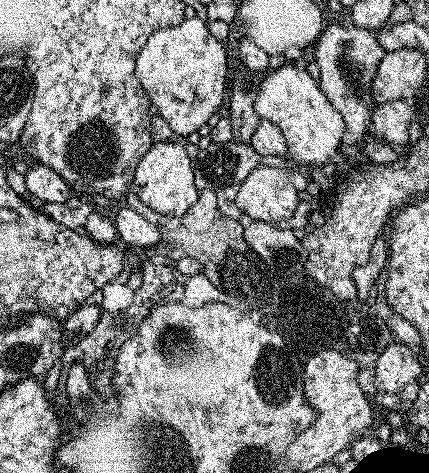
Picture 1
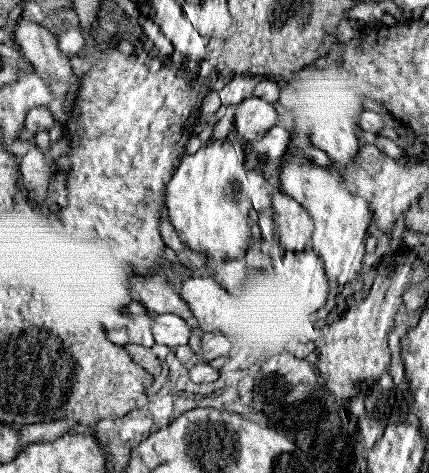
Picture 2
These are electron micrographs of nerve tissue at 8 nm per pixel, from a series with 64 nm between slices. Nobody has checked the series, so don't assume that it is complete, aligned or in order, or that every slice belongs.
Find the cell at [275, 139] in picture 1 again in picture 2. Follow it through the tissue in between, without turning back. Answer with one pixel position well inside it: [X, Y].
[294, 225]

